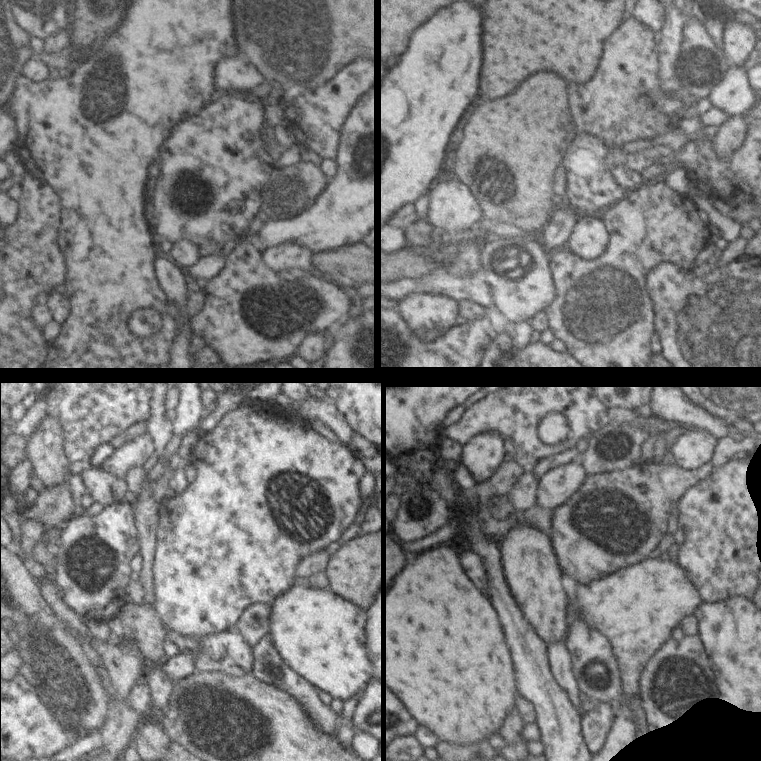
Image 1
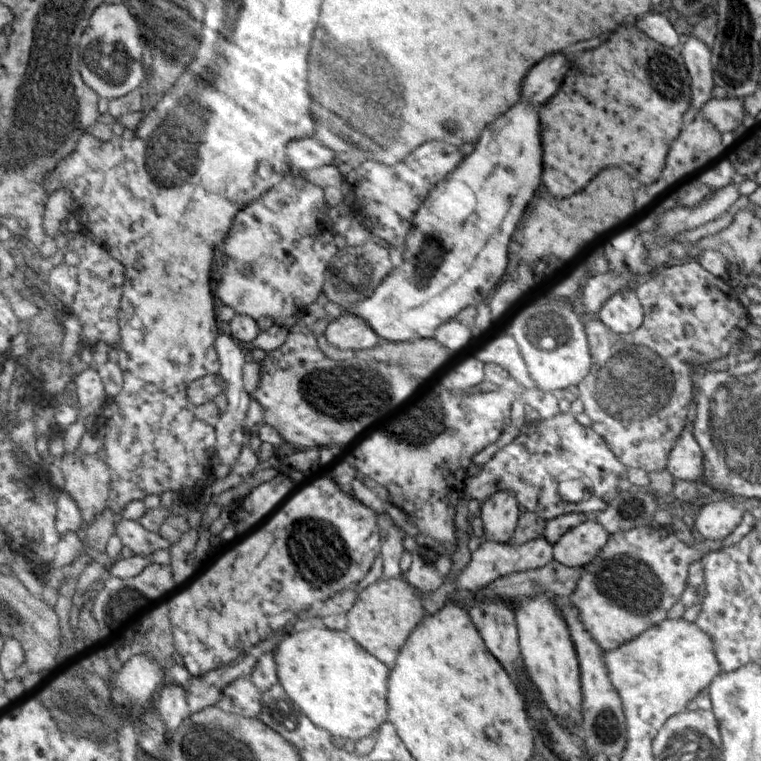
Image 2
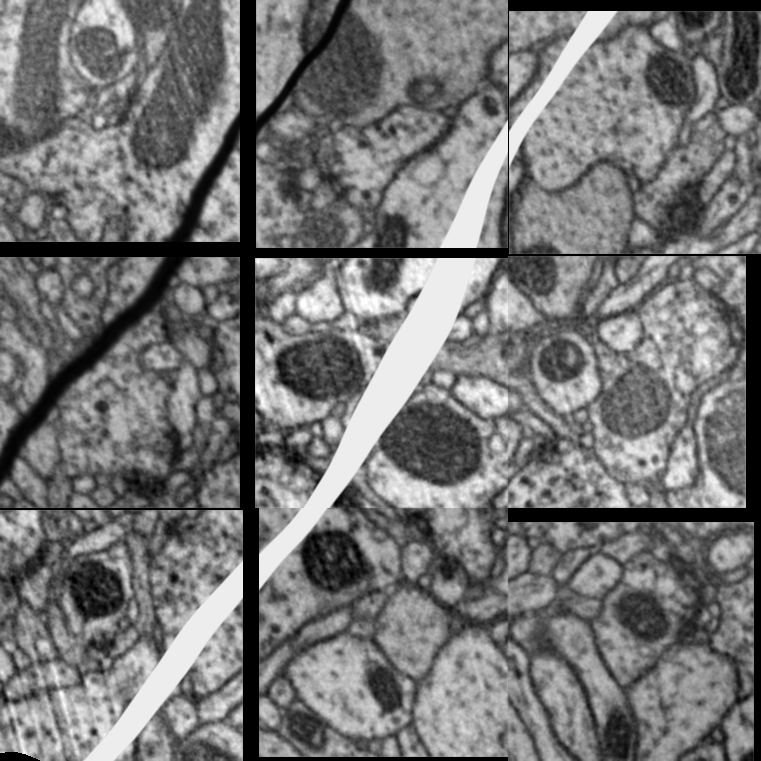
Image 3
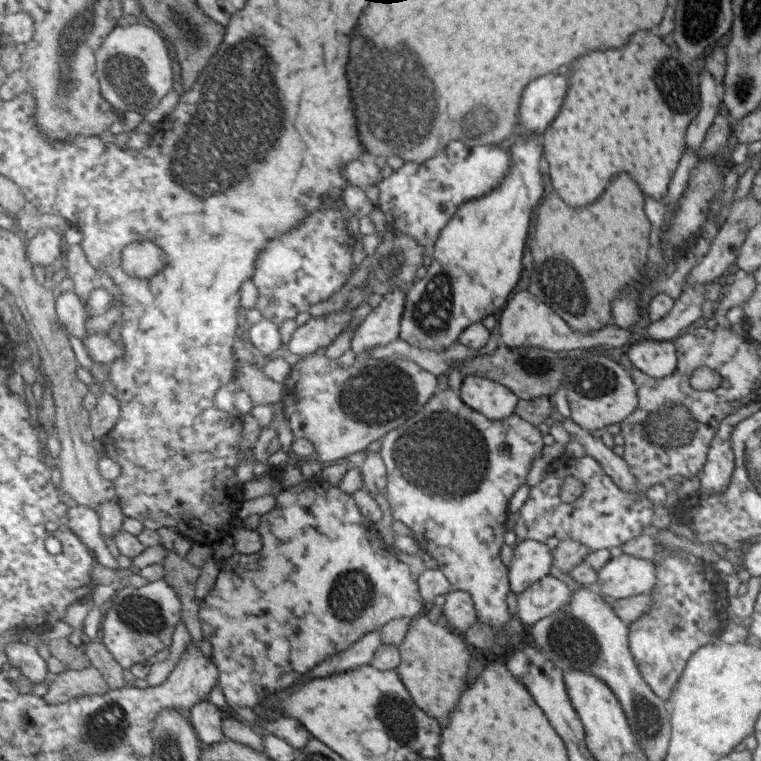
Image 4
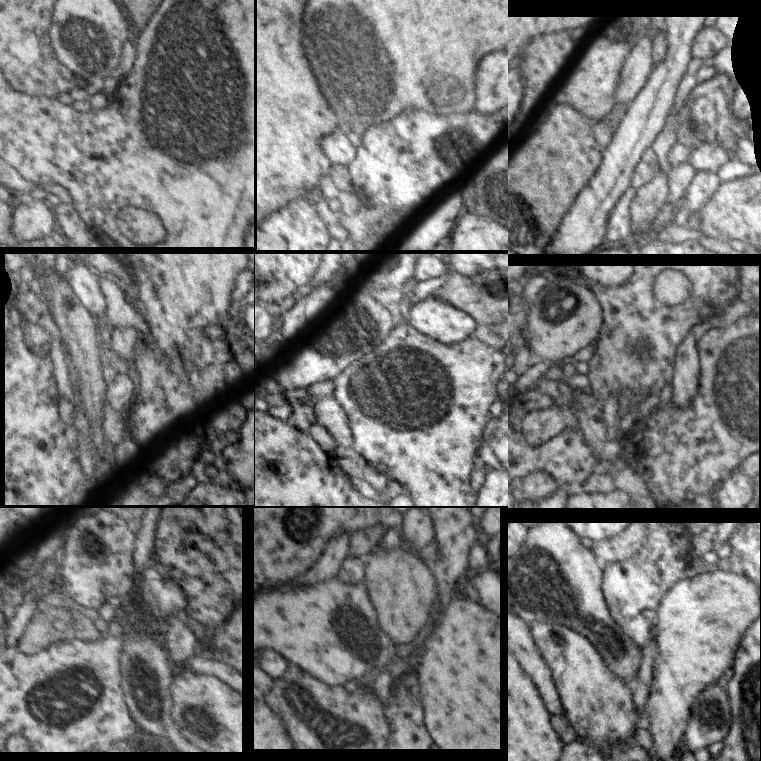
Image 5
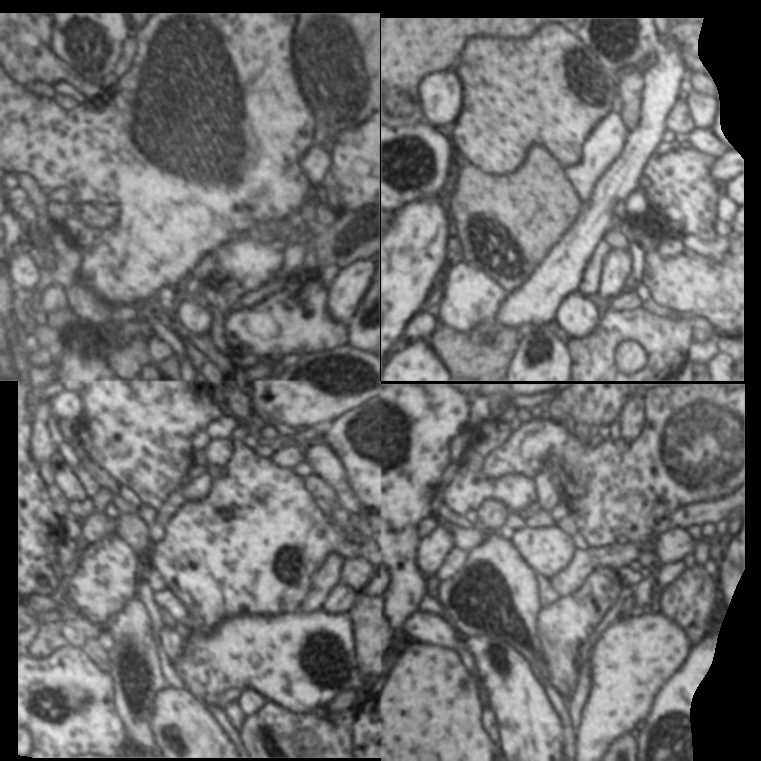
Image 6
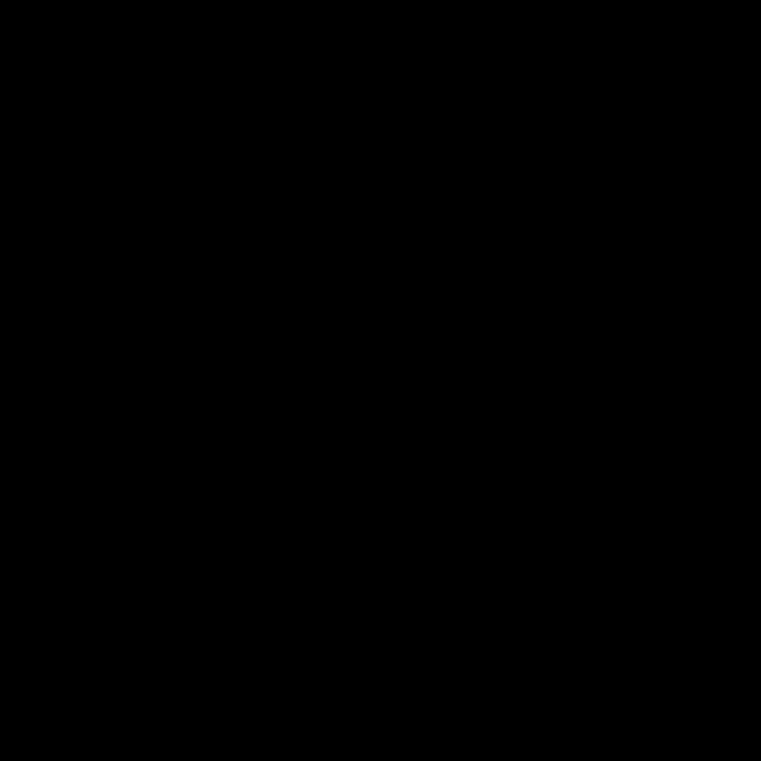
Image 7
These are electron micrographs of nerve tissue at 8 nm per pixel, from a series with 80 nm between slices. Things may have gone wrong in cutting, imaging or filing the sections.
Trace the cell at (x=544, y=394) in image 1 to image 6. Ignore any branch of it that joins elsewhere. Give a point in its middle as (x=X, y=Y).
(x=468, y=490)

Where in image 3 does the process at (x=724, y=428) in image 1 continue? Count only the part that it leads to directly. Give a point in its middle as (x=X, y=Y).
(x=680, y=470)

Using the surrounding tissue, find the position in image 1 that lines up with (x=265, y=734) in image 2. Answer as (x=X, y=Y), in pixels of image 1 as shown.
(x=257, y=692)

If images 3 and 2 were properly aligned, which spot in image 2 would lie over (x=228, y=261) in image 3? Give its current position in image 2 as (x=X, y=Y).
(x=282, y=290)

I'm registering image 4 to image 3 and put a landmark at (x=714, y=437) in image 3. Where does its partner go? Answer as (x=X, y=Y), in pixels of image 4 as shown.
(x=749, y=456)

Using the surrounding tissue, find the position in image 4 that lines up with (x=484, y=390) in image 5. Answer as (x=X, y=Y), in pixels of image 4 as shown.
(x=518, y=466)

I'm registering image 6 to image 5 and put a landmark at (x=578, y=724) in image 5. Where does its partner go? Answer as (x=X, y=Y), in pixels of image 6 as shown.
(x=503, y=732)

